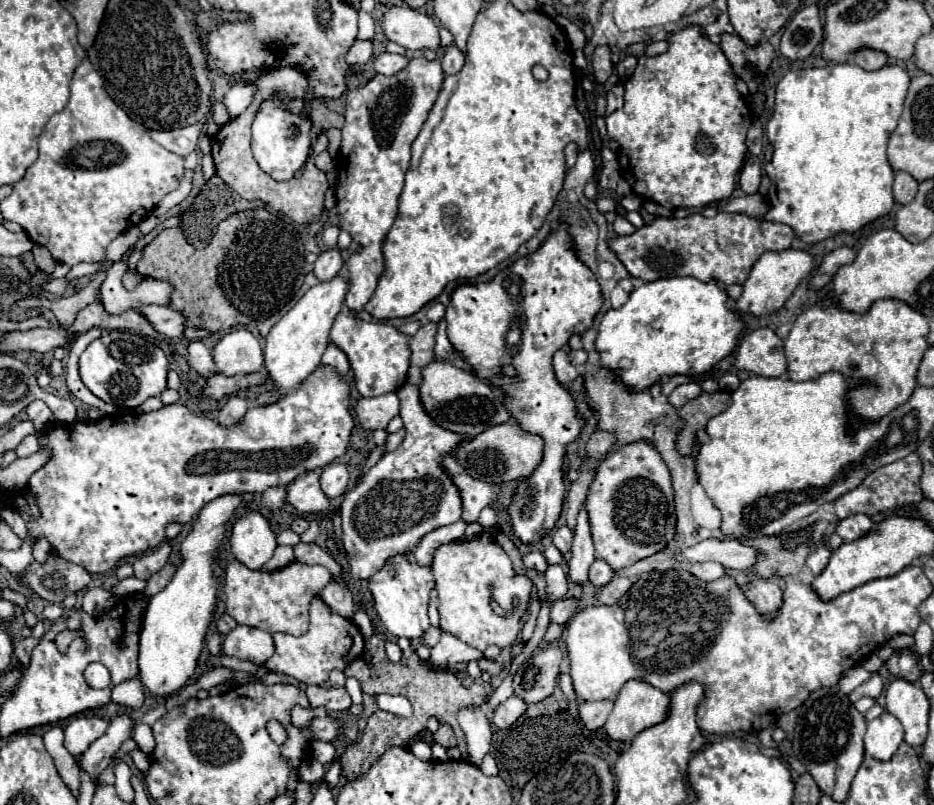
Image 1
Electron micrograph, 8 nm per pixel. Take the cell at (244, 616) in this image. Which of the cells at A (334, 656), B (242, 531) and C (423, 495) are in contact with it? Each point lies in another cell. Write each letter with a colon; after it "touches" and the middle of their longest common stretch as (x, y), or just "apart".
A: touches (308, 623)
B: touches (246, 565)
C: touches (324, 587)

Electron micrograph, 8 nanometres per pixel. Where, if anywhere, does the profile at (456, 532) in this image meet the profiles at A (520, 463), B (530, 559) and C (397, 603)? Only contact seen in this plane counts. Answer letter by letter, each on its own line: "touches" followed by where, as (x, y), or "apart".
A: apart
B: apart
C: touches (420, 565)

